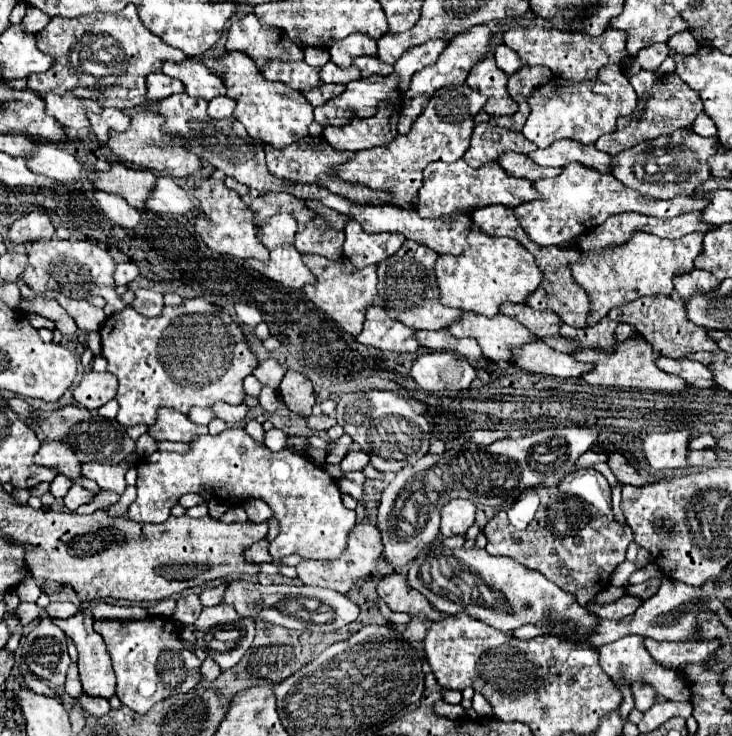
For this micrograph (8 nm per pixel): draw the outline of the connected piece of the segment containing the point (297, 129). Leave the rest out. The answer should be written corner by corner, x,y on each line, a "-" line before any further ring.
226,51
224,55
216,57
214,63
218,63
222,69
222,79
228,89
226,95
230,99
236,99
238,103
232,117
246,127
250,137
260,139
266,145
286,147
292,141
308,135
308,127
314,117
312,117
312,105
304,99
302,93
288,89
288,85
284,83
266,81
256,69
254,61
240,51

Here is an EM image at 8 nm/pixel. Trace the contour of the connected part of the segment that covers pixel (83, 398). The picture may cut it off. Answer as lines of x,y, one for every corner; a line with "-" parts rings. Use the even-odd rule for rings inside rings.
88,371
84,379
78,383
78,387
74,389
74,399
80,407
94,411
104,403
108,403
110,399
114,399
116,389
118,389
118,381
112,373

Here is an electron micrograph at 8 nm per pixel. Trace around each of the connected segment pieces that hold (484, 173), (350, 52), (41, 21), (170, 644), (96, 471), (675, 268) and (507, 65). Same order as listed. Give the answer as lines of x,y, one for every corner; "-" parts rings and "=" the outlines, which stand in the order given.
464,159
454,163
442,163
434,161
424,169
424,185
418,193
418,205
416,211
420,217
438,219
438,217
454,217
454,215
466,215
472,213
478,207
486,205
504,205
514,207
524,201
538,199
540,195
532,187
532,181
528,179
514,179
508,177
498,165
488,163
480,169
470,167
=
352,33
346,39
336,41
336,45
332,45
328,51
330,51
330,61
346,69
358,55
376,55
376,39
362,33
=
26,7
26,17
22,19
22,29
26,31
26,33
40,33
40,29
44,29
46,25
48,25
48,21
50,21
52,17
50,15
46,15
44,11
40,11
40,9
36,9
36,7
=
150,617
142,621
94,621
96,633
102,635
104,643
108,645
108,653
114,661
116,673
116,697
122,705
134,709
136,713
150,711
158,701
174,695
174,693
188,693
200,681
200,659
186,651
180,643
180,631
170,617
=
84,463
82,475
88,477
88,479
94,479
100,485
100,489
122,495
124,489
126,489
124,473
132,465
134,463
118,463
118,465
112,467
112,465
102,465
102,463
=
636,231
632,241
624,243
622,247
614,249
606,255
582,255
582,261
572,265
572,275
578,285
584,285
590,301
592,311
588,317
588,325
598,323
610,309
630,303
644,295
670,295
674,289
672,279
676,275
690,273
694,269
694,259
702,251
702,237
704,233
690,233
682,239
660,239
650,233
=
498,45
496,51
494,51
494,59
498,63
498,67
506,73
506,75
512,75
514,71
518,71
524,63
520,61
520,57
506,45

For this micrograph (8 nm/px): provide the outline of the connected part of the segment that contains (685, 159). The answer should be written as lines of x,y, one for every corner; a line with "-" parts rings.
674,131
672,135
664,135
652,141
638,143
636,147
622,151
616,155
616,169
612,175
624,183
628,189
636,189
644,197
652,199
672,199
680,195
692,195
700,187
702,181
710,177
708,157
716,151
716,137
700,137
688,131

